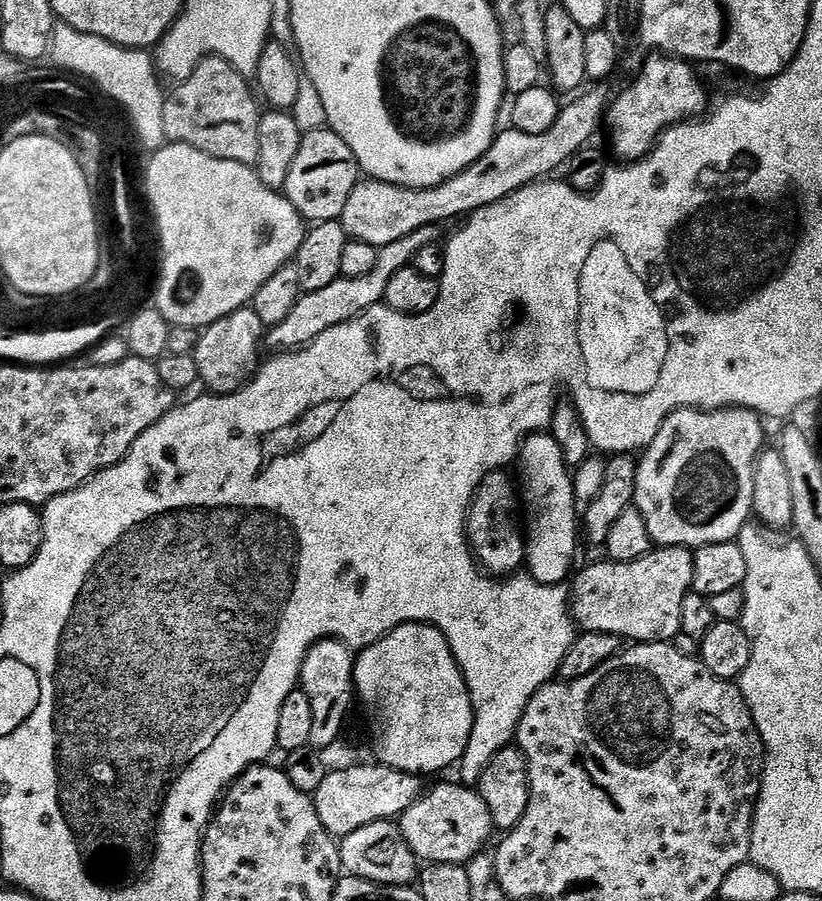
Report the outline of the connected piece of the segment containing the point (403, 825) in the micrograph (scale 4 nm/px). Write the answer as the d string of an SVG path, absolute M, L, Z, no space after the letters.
M463 783L440 784L423 793L408 810L398 818L400 833L417 861L428 864L467 865L479 852L485 851L488 839L494 835L490 810L479 791Z

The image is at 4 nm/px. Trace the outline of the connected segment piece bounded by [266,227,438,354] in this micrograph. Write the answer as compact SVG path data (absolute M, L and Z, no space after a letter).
M435 227L414 230L414 234L406 234L406 238L398 238L398 242L390 242L384 248L379 249L378 262L374 262L373 268L359 278L346 278L341 275L334 282L330 282L326 290L314 290L301 294L298 302L294 302L294 310L290 310L290 314L286 314L282 322L271 325L267 329L267 347L269 344L270 347L276 348L272 350L280 354L295 352L297 348L304 348L310 342L314 342L318 334L326 334L330 326L342 326L342 322L350 322L350 318L376 308L384 299L386 285L390 282L390 278L394 278L398 270L409 267L414 254L418 254L422 246L437 243L436 232Z

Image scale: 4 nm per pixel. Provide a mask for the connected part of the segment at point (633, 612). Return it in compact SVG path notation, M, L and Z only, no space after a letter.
M660 546L634 562L603 562L576 572L570 584L573 621L583 631L614 634L628 642L659 644L675 641L675 636L681 635L682 598L692 591L692 554L691 548Z

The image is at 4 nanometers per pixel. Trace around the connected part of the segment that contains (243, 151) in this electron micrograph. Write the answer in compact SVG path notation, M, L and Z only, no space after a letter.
M206 56L192 71L190 78L179 81L173 88L176 89L173 92L169 91L164 101L164 117L162 118L164 135L171 143L189 144L214 158L222 158L239 164L254 166L258 162L258 126L262 108L254 95L253 85L237 68L230 66L230 62L226 62L220 56Z

